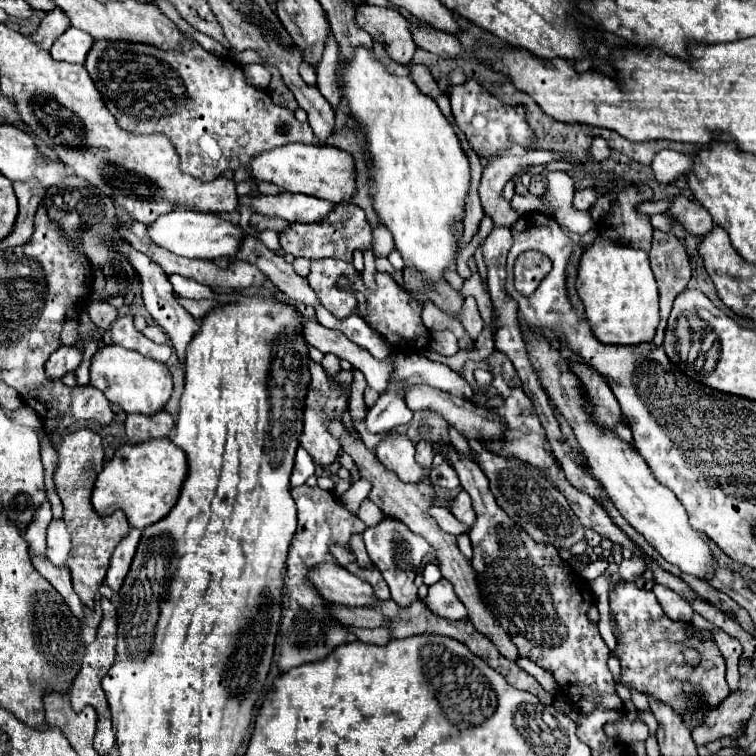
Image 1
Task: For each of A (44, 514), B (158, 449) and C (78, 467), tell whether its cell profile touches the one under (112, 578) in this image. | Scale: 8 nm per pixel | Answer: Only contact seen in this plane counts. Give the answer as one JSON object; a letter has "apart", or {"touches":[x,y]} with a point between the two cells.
{"A":"apart","B":{"touches":[136,528]},"C":{"touches":[112,553]}}

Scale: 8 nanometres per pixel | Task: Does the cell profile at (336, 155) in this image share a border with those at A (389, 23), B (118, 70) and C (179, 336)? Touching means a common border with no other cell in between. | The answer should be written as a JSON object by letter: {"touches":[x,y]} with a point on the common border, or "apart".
{"A":"apart","B":{"touches":[279,146]},"C":"apart"}

